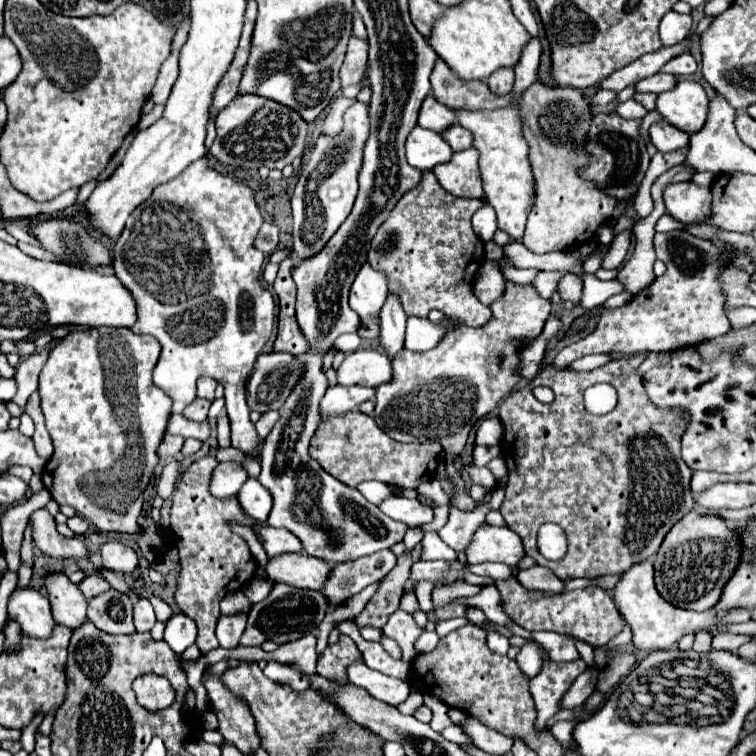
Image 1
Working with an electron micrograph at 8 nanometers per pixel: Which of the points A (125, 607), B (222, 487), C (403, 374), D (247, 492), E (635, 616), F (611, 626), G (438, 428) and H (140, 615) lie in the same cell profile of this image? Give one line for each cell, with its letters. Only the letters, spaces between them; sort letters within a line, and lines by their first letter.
A
B
C G
D
E
F
H

